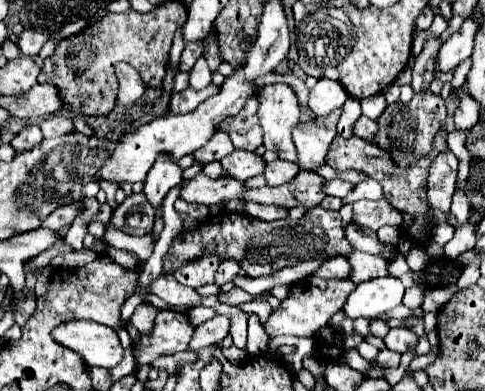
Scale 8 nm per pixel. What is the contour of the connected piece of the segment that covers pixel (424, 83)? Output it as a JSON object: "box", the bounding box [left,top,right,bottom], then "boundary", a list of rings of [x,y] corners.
{"box":[370,38,446,170],"boundary":[[[430,38],[422,52],[416,56],[414,68],[412,68],[412,86],[416,90],[416,96],[404,104],[404,102],[394,102],[390,106],[386,106],[386,110],[380,114],[380,118],[376,120],[378,124],[378,134],[370,140],[376,146],[380,146],[382,150],[386,150],[392,160],[396,162],[396,166],[400,166],[402,170],[408,168],[408,162],[416,160],[416,158],[424,158],[434,150],[434,136],[440,130],[440,126],[446,120],[446,100],[442,96],[436,96],[428,90],[432,78],[434,78],[434,64],[432,58],[436,56],[440,48],[440,40],[438,38]]]}

